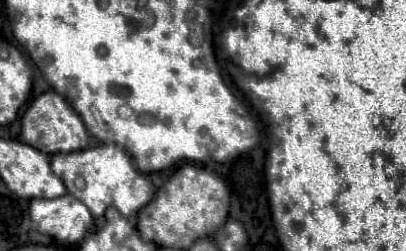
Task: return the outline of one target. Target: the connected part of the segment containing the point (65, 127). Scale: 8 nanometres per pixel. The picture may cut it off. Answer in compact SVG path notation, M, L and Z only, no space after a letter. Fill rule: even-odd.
M47 90L39 98L33 100L33 104L27 108L27 112L21 118L21 140L45 154L57 154L57 152L75 152L89 146L89 134L83 126L83 120L65 104L65 100L53 92Z

